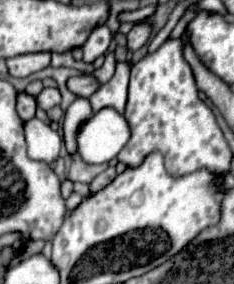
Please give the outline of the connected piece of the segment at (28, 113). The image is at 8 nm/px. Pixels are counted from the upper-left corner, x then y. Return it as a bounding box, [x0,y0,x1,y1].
[17,92,37,122]

